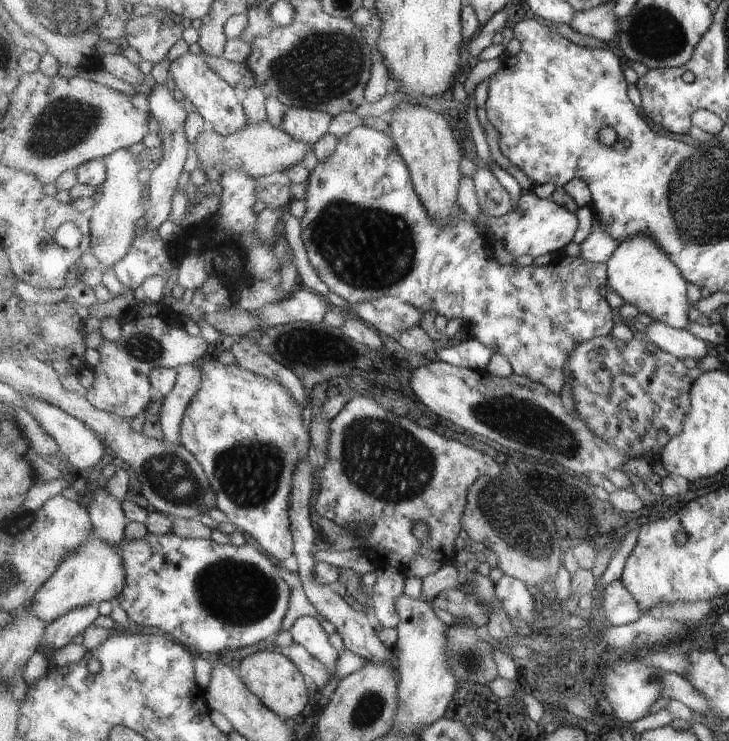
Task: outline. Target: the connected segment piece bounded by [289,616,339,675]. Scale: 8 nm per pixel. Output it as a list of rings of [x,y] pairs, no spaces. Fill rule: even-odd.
[[[313,616],[300,617],[295,620],[289,631],[294,642],[311,652],[311,655],[319,660],[331,675],[337,673],[339,652],[333,646],[330,635],[317,618],[313,618]]]

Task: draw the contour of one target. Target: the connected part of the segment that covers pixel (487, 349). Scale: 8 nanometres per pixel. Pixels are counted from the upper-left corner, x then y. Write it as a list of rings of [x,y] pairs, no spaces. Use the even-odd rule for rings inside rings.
[[[468,338],[456,345],[441,348],[436,352],[439,361],[472,370],[485,371],[491,358],[497,352],[491,346],[485,346],[478,339]]]

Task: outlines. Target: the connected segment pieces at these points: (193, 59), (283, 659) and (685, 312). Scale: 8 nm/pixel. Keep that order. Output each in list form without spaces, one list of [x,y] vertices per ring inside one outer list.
[[[187,53],[171,62],[169,79],[182,99],[188,99],[203,120],[211,124],[219,135],[231,135],[243,129],[248,123],[245,118],[243,94],[230,86],[217,72],[214,72],[201,55]]]
[[[267,648],[236,662],[242,680],[258,695],[265,706],[274,711],[284,722],[291,722],[309,704],[309,688],[302,671],[285,655],[284,650]]]
[[[635,234],[629,240],[621,242],[606,262],[608,266],[608,284],[625,303],[630,303],[638,312],[650,316],[654,321],[668,324],[679,330],[691,326],[689,320],[688,280],[671,260],[670,254],[657,244],[651,234]]]

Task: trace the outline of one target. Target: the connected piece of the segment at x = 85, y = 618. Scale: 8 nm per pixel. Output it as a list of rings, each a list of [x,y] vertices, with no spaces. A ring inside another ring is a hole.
[[[99,604],[84,605],[68,614],[61,616],[56,622],[48,626],[43,640],[43,646],[50,644],[55,650],[71,643],[80,633],[99,618]]]

